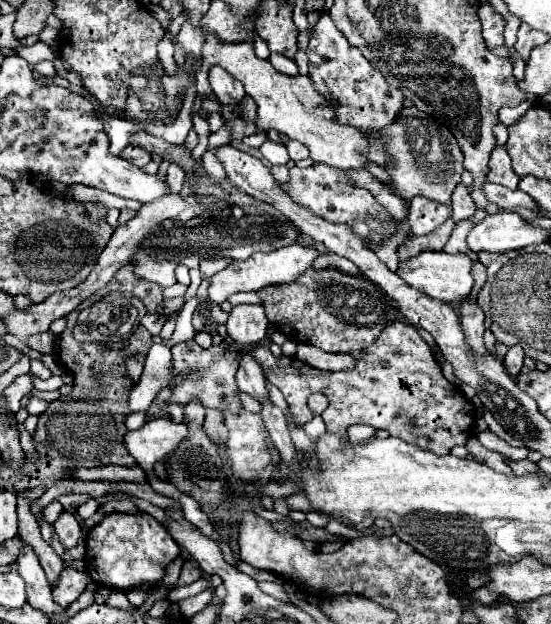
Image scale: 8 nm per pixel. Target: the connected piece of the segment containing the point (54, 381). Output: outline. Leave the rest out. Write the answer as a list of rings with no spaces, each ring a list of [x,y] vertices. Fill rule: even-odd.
[[[50,376],[48,380],[34,378],[34,388],[38,388],[38,390],[58,390],[60,386],[62,386],[62,378],[60,376]]]

